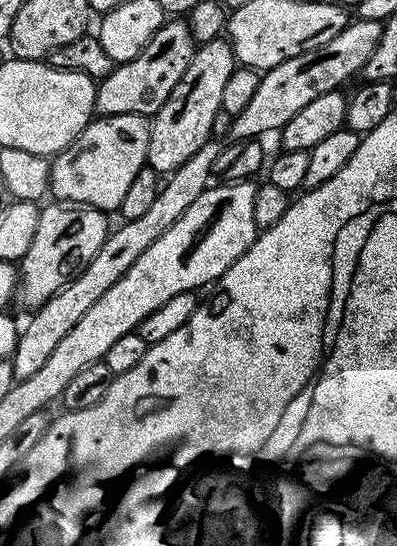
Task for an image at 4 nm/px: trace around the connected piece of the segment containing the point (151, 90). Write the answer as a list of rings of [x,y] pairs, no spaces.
[[[183,19],[164,20],[163,26],[149,39],[149,43],[132,61],[116,64],[108,77],[98,82],[95,91],[95,113],[112,117],[122,113],[154,115],[169,99],[173,87],[185,75],[189,59],[193,59],[197,42],[190,24]]]

